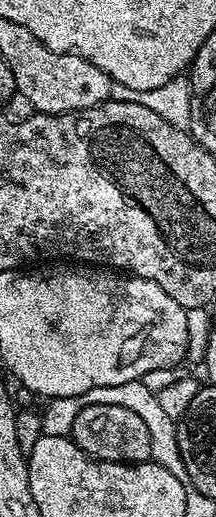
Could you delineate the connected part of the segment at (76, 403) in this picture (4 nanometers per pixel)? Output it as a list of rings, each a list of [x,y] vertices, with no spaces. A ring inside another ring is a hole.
[[[143,379],[124,380],[122,386],[92,388],[83,397],[71,396],[70,398],[52,400],[49,403],[48,412],[45,411],[43,413],[43,431],[50,436],[68,436],[74,426],[74,418],[78,418],[78,414],[85,404],[117,404],[118,406],[126,406],[130,410],[134,410],[134,414],[138,414],[138,418],[142,418],[142,422],[146,422],[146,426],[150,430],[152,460],[162,465],[166,470],[170,470],[170,474],[174,474],[174,478],[187,481],[186,466],[182,462],[182,454],[178,450],[177,421],[162,410],[157,393],[153,389],[148,389],[144,383]]]

